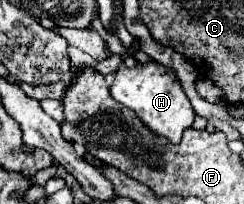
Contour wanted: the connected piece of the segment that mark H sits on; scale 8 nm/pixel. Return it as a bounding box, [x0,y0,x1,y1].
[111,61,195,143]

